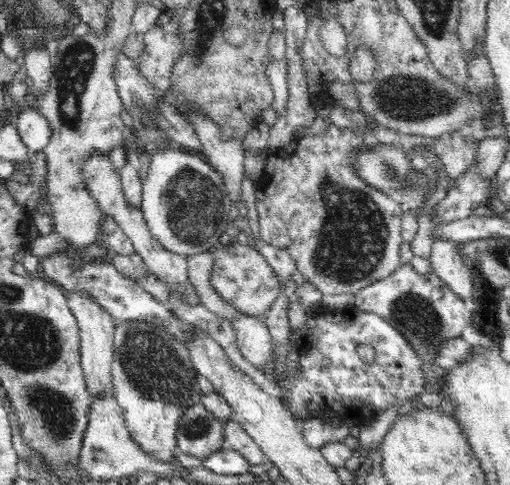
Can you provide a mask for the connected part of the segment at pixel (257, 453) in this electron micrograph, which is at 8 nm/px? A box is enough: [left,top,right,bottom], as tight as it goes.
[222,418,269,465]

